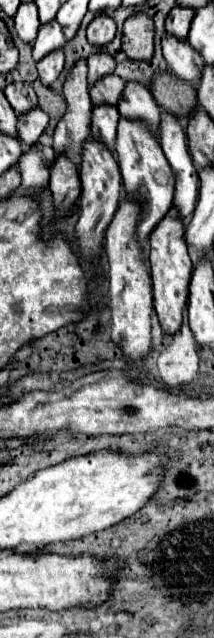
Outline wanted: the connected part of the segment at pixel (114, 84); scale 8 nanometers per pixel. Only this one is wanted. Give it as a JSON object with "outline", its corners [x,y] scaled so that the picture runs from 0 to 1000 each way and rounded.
{"outline":[[[542,116],[486,119],[477,125],[449,129],[449,135],[421,138],[430,163],[439,166],[477,166],[477,163],[551,166],[561,150],[579,147],[579,135],[589,135],[589,129],[561,119],[542,119]]]}

